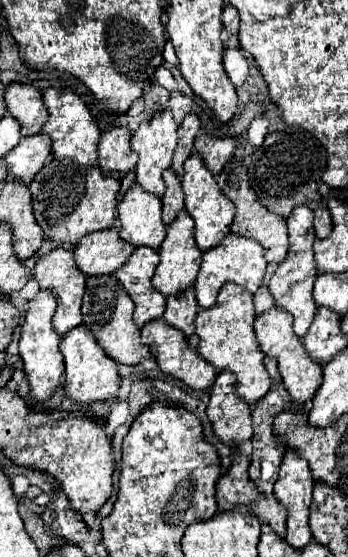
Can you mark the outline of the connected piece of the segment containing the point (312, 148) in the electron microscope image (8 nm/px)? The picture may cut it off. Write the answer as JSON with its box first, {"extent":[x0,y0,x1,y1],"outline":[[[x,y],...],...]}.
{"extent":[248,129,332,239],"outline":[[[304,129],[292,131],[276,131],[268,133],[262,147],[252,153],[252,163],[248,167],[250,187],[256,191],[260,203],[274,215],[288,219],[292,209],[298,205],[306,205],[314,211],[314,231],[316,239],[328,237],[332,231],[332,217],[328,207],[318,191],[316,179],[322,177],[326,169],[326,151],[324,147]]]}

